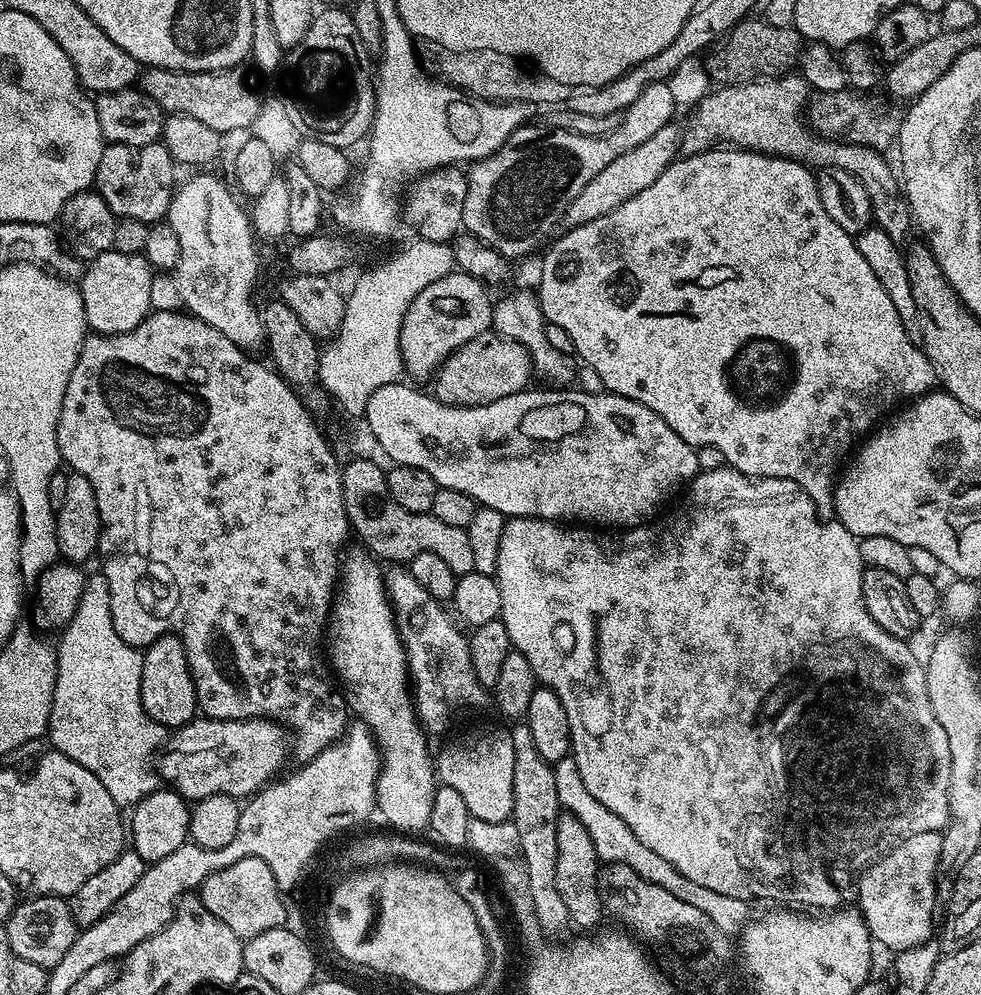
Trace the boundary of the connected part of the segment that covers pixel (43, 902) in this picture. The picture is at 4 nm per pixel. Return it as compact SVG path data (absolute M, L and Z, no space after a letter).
M32 896L25 900L28 901L17 903L16 909L8 915L8 948L15 959L38 962L38 966L51 970L66 958L66 950L74 946L78 925L71 903L63 896Z

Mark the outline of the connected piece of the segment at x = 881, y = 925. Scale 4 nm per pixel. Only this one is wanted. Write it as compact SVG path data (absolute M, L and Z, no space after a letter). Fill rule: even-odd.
M938 832L914 834L859 877L858 911L877 945L885 944L893 953L905 952L933 939L932 919L938 905L938 865L943 835Z

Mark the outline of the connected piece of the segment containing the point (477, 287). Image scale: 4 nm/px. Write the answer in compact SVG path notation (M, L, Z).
M453 270L438 278L438 282L430 282L430 286L410 302L400 331L400 353L409 377L431 381L453 352L491 329L494 300L488 297L488 292L489 289L473 276Z

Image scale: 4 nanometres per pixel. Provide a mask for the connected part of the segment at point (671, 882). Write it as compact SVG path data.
M570 758L559 760L554 769L561 809L578 818L582 826L586 826L586 834L590 834L590 842L594 842L597 857L605 865L628 866L630 870L634 870L634 874L638 874L646 882L654 882L654 886L662 886L662 890L670 890L674 898L682 898L682 902L690 906L698 906L698 910L702 910L702 914L706 914L706 918L710 918L710 922L714 922L714 926L725 937L735 937L748 923L749 901L730 898L730 894L717 894L715 890L706 890L706 886L697 886L695 882L690 882L690 878L686 878L686 874L670 866L666 858L661 858L659 854L654 854L654 850L642 846L642 842L634 838L634 830L630 830L630 826L626 826L626 822L622 822L622 818L614 814L614 810L606 810L606 806L602 806L602 802L598 802L598 798L594 798L594 794L590 794L586 786L582 786L578 766Z

